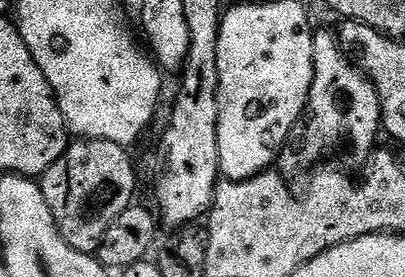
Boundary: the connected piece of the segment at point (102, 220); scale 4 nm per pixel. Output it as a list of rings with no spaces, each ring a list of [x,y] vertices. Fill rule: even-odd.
[[[76,139],[67,147],[65,154],[49,166],[49,170],[41,177],[41,187],[45,194],[45,202],[49,202],[49,210],[53,214],[55,224],[60,234],[69,246],[78,252],[88,254],[98,253],[101,238],[105,238],[105,230],[117,222],[117,214],[125,210],[136,199],[135,196],[135,168],[131,165],[132,153],[113,142],[104,140]]]

